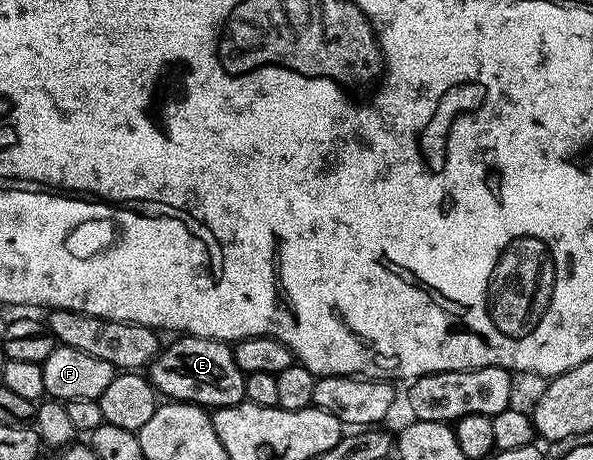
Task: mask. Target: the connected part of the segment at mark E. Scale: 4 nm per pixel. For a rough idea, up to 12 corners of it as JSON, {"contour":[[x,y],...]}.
{"contour":[[179,336],[150,362],[155,390],[203,407],[246,400],[225,341]]}

